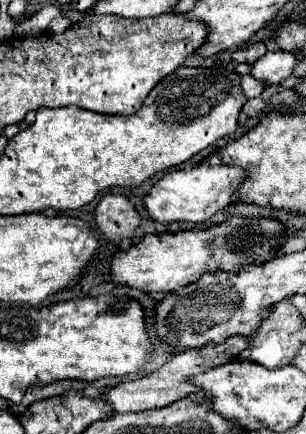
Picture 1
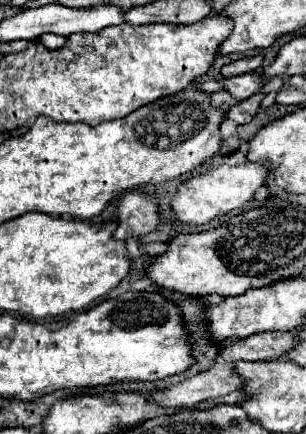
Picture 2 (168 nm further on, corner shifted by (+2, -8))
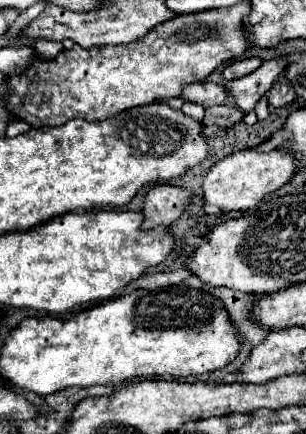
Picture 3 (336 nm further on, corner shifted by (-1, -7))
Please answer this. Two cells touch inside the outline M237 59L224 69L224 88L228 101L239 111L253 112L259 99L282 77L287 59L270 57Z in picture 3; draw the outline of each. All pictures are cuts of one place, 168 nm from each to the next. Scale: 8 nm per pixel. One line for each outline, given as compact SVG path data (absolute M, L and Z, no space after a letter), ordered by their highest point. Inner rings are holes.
M249 57L237 59L235 63L228 65L224 69L223 76L225 81L233 81L233 79L241 79L245 75L256 71L260 65L262 65L264 57Z
M270 57L270 60L264 58L262 65L250 75L224 82L228 101L239 111L253 112L259 99L282 77L287 59Z

